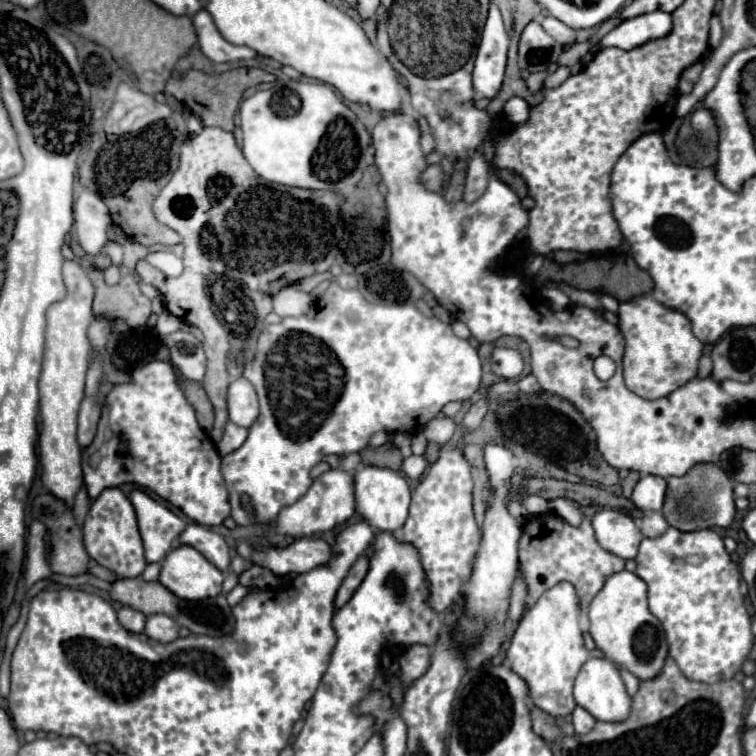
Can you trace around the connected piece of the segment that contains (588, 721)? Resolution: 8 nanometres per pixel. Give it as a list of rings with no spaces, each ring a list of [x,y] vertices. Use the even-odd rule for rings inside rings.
[[[582,707],[574,709],[574,713],[572,713],[572,725],[574,725],[574,729],[576,729],[578,735],[588,733],[594,727],[594,723],[596,723],[596,719],[586,709],[582,709]]]

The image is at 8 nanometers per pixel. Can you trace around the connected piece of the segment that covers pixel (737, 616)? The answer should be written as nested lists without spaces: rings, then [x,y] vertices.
[[[674,527],[654,539],[642,539],[636,575],[648,585],[650,611],[662,623],[668,655],[694,681],[732,679],[752,649],[750,615],[740,595],[740,571],[724,549],[722,537],[710,529],[682,533]]]

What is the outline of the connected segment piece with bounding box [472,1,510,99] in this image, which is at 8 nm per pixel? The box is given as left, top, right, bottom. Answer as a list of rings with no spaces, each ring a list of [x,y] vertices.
[[[490,1],[488,9],[488,19],[482,31],[482,41],[476,53],[476,63],[474,63],[474,89],[478,95],[492,99],[504,77],[504,67],[506,67],[506,51],[508,51],[508,33],[502,23],[500,9],[496,7],[494,1]]]

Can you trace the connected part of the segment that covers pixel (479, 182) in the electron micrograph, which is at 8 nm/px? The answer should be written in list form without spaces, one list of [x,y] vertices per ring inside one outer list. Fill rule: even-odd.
[[[476,149],[468,163],[468,177],[464,183],[464,201],[476,201],[484,195],[488,185],[488,163],[480,149]]]

